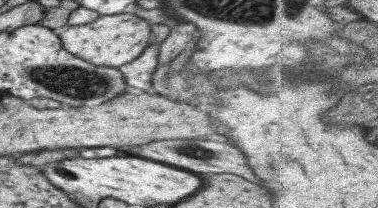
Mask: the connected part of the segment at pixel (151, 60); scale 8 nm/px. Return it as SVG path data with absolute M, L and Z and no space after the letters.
M158 46L147 49L134 61L122 65L119 70L123 73L126 83L146 91L153 86L153 73L158 62Z

